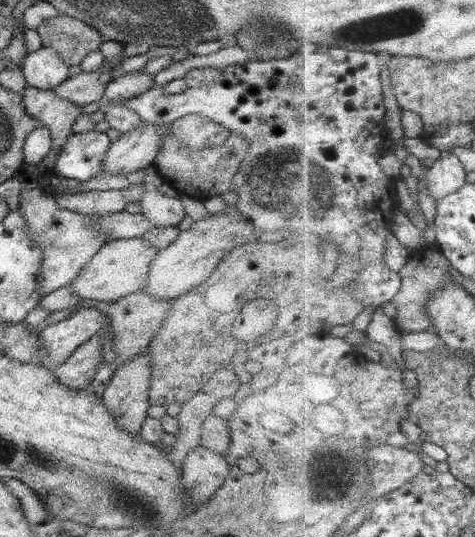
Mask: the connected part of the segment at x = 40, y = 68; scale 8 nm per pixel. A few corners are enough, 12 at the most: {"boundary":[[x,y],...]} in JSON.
{"boundary":[[49,46],[27,54],[29,85],[53,90],[69,78],[69,64]]}

